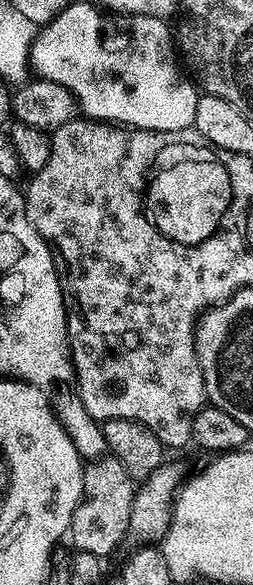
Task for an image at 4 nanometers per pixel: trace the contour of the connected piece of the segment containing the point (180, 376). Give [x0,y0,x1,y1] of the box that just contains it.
[24,118,236,449]

